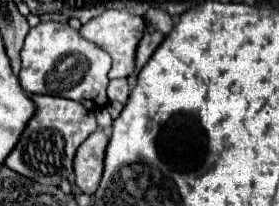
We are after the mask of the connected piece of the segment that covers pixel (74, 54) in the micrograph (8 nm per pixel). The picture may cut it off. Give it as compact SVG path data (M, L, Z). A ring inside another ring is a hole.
M40 22L30 28L22 48L22 70L18 74L20 86L28 94L52 94L76 102L92 100L96 108L106 106L108 70L112 58L94 42L82 38L78 30L62 22Z

